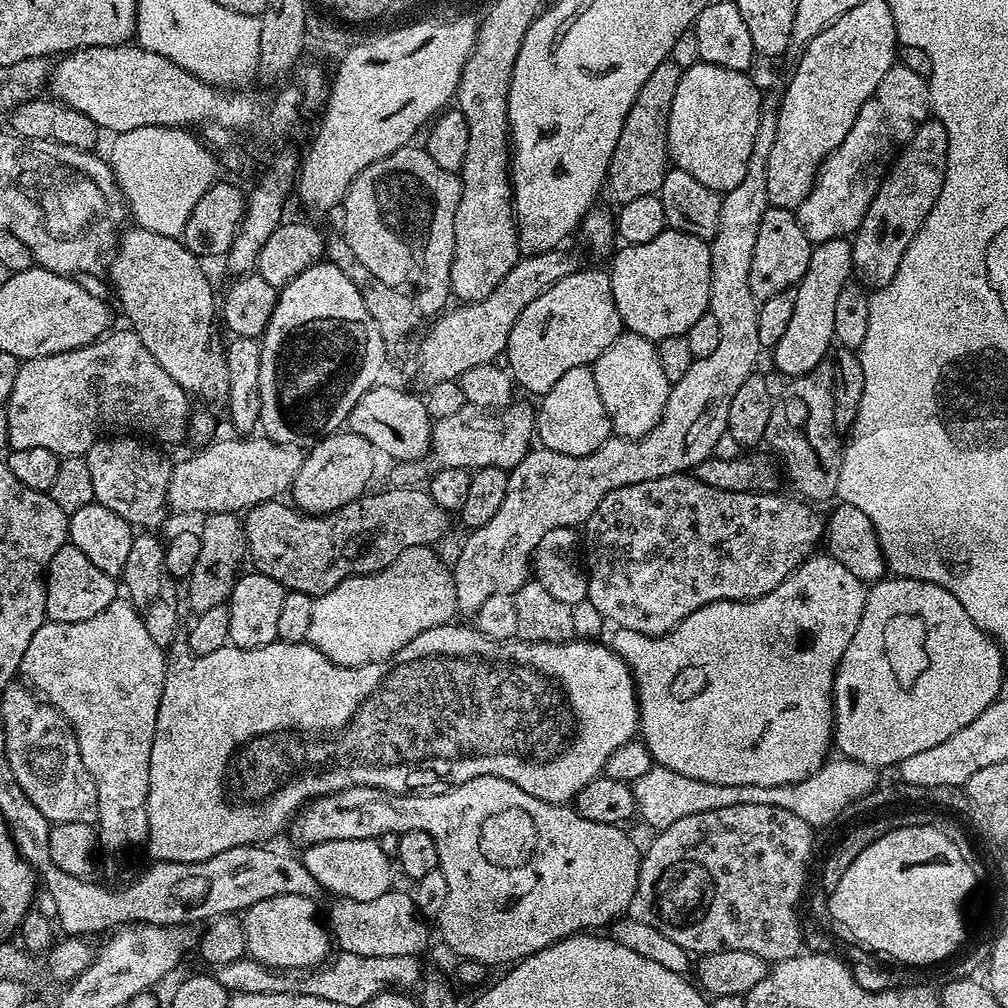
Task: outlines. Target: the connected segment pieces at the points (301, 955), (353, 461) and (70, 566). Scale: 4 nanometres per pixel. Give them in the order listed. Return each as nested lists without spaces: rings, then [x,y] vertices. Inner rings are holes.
[[[276,896],[266,898],[243,913],[242,919],[246,930],[247,955],[271,968],[313,968],[329,959],[328,944],[330,933],[325,921],[316,913],[317,901],[310,897]]]
[[[337,430],[307,449],[302,466],[290,489],[290,500],[299,511],[310,516],[325,516],[365,495],[376,472],[378,453],[366,438],[347,430]]]
[[[71,542],[62,545],[58,554],[50,558],[44,585],[47,619],[58,622],[71,624],[86,622],[86,618],[94,618],[94,614],[102,614],[102,610],[106,610],[106,606],[110,606],[110,602],[118,598],[117,581],[111,576],[102,574],[102,570],[98,570],[98,566],[94,566],[94,562],[90,562],[90,558],[86,558],[86,554],[82,554],[82,550],[75,548]]]

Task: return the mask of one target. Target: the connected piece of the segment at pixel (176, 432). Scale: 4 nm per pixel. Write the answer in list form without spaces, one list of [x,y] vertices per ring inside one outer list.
[[[112,330],[81,348],[21,363],[18,378],[14,378],[14,390],[6,405],[10,422],[8,448],[31,450],[39,446],[41,450],[50,450],[61,458],[84,456],[96,440],[109,434],[135,434],[140,438],[161,440],[164,444],[176,444],[190,432],[188,400],[189,393],[178,386],[178,382],[174,382],[174,378],[170,378],[162,366],[158,366],[154,354],[142,346],[142,338],[138,338],[136,332]]]

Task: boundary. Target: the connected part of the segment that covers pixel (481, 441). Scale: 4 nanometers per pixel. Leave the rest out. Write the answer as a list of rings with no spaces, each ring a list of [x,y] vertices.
[[[465,402],[462,406],[462,410],[458,410],[458,414],[452,415],[450,418],[442,418],[441,420],[435,421],[432,425],[432,447],[430,449],[431,459],[436,459],[435,462],[441,468],[466,468],[469,470],[475,470],[478,468],[503,468],[510,470],[514,466],[518,466],[518,462],[522,462],[522,458],[526,458],[526,454],[533,447],[534,444],[534,433],[536,431],[536,412],[528,404],[519,404],[519,402],[513,402],[508,405],[507,408],[499,409],[495,412],[492,410],[485,410],[482,408],[475,408],[473,404]]]

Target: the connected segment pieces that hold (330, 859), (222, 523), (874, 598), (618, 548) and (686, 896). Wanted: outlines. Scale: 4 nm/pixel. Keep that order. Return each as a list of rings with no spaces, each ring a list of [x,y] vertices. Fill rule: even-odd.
[[[379,839],[318,842],[303,849],[302,859],[325,893],[328,891],[333,897],[370,902],[372,898],[379,898],[393,889],[394,864],[380,843]]]
[[[210,512],[203,517],[204,525],[198,528],[201,549],[193,572],[186,579],[188,604],[199,614],[225,603],[234,590],[236,579],[242,575],[240,563],[245,563],[248,543],[244,537],[243,519],[235,512]]]
[[[904,576],[885,578],[875,581],[867,589],[866,606],[862,610],[862,622],[858,622],[858,630],[854,630],[854,638],[850,638],[850,646],[846,646],[846,654],[842,654],[840,665],[836,668],[836,681],[832,687],[832,714],[834,717],[834,744],[839,755],[847,756],[869,764],[874,769],[891,769],[902,762],[902,758],[910,758],[921,750],[930,750],[930,746],[938,746],[938,742],[946,742],[946,738],[958,734],[962,726],[970,726],[982,710],[989,708],[1001,695],[1000,683],[1004,680],[1004,658],[1001,645],[980,629],[966,614],[962,602],[950,594],[950,590],[942,590],[942,586],[931,584],[925,580],[907,580]]]
[[[675,472],[669,476],[663,476],[662,478],[654,478],[650,482],[638,482],[630,486],[622,486],[618,490],[610,490],[610,494],[606,494],[606,498],[602,498],[602,502],[598,502],[598,510],[594,510],[594,514],[590,514],[590,518],[582,526],[582,556],[586,561],[588,578],[587,600],[598,609],[598,614],[602,614],[609,625],[615,626],[616,628],[625,628],[626,630],[638,630],[638,634],[646,634],[647,636],[661,636],[669,632],[674,626],[678,626],[678,622],[682,622],[682,618],[686,618],[691,612],[698,610],[702,606],[706,606],[710,602],[722,602],[723,600],[756,600],[759,596],[770,594],[770,590],[782,586],[782,582],[791,572],[798,570],[798,566],[802,566],[802,562],[806,562],[814,555],[817,549],[819,549],[816,547],[818,547],[819,544],[821,547],[822,541],[826,536],[825,517],[823,515],[819,516],[819,514],[812,509],[815,507],[813,507],[811,503],[805,502],[800,498],[791,498],[792,500],[787,500],[786,497],[780,495],[781,494],[777,494],[776,492],[731,492],[730,490],[718,490],[714,486],[706,486],[706,482],[699,480],[695,474],[686,472]]]
[[[743,804],[742,806],[726,806],[722,810],[706,810],[706,814],[690,814],[690,818],[681,818],[671,826],[659,829],[655,833],[652,845],[642,852],[638,886],[634,890],[634,898],[630,898],[627,915],[638,922],[646,922],[646,926],[654,926],[666,934],[673,942],[678,942],[690,954],[721,952],[722,950],[746,950],[750,954],[758,954],[758,958],[769,962],[788,960],[791,956],[799,956],[802,952],[802,924],[794,912],[797,892],[805,891],[808,880],[808,863],[812,860],[812,836],[814,830],[802,818],[782,810],[778,806],[758,806]]]

